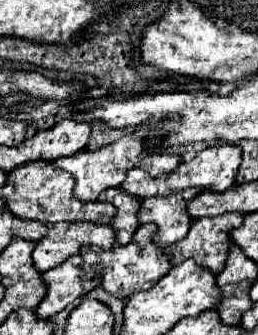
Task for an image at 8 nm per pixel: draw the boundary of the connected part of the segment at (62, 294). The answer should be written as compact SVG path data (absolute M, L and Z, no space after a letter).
M73 256L65 260L61 266L51 268L43 274L47 282L47 296L37 306L35 314L39 318L53 318L57 312L65 310L77 298L89 294L99 286L101 276L95 270L83 270L83 258Z

